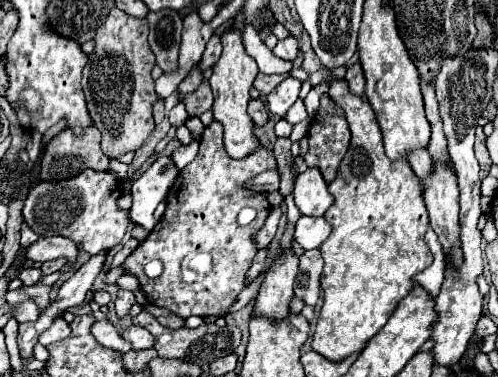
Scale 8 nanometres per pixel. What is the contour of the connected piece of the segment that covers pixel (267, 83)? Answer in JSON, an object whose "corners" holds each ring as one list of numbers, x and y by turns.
{"corners":[[259,73,255,79,255,89,259,89,261,95,269,95,269,91,273,91,285,77,289,77,289,73,283,75,263,75]]}

